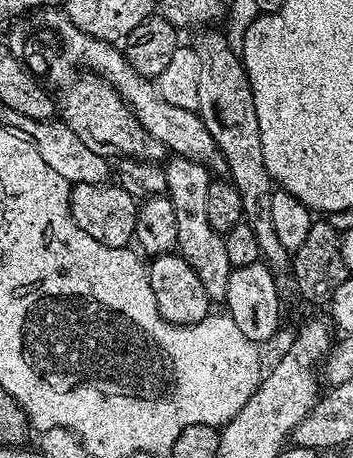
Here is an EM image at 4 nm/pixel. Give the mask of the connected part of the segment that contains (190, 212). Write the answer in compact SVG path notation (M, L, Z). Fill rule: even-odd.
M172 157L172 162L165 166L163 174L167 181L166 197L173 204L173 213L177 216L177 252L197 272L201 284L205 284L205 292L209 292L212 300L223 300L227 297L229 276L232 267L229 256L225 252L225 240L209 224L209 184L213 175L207 167L188 158Z

